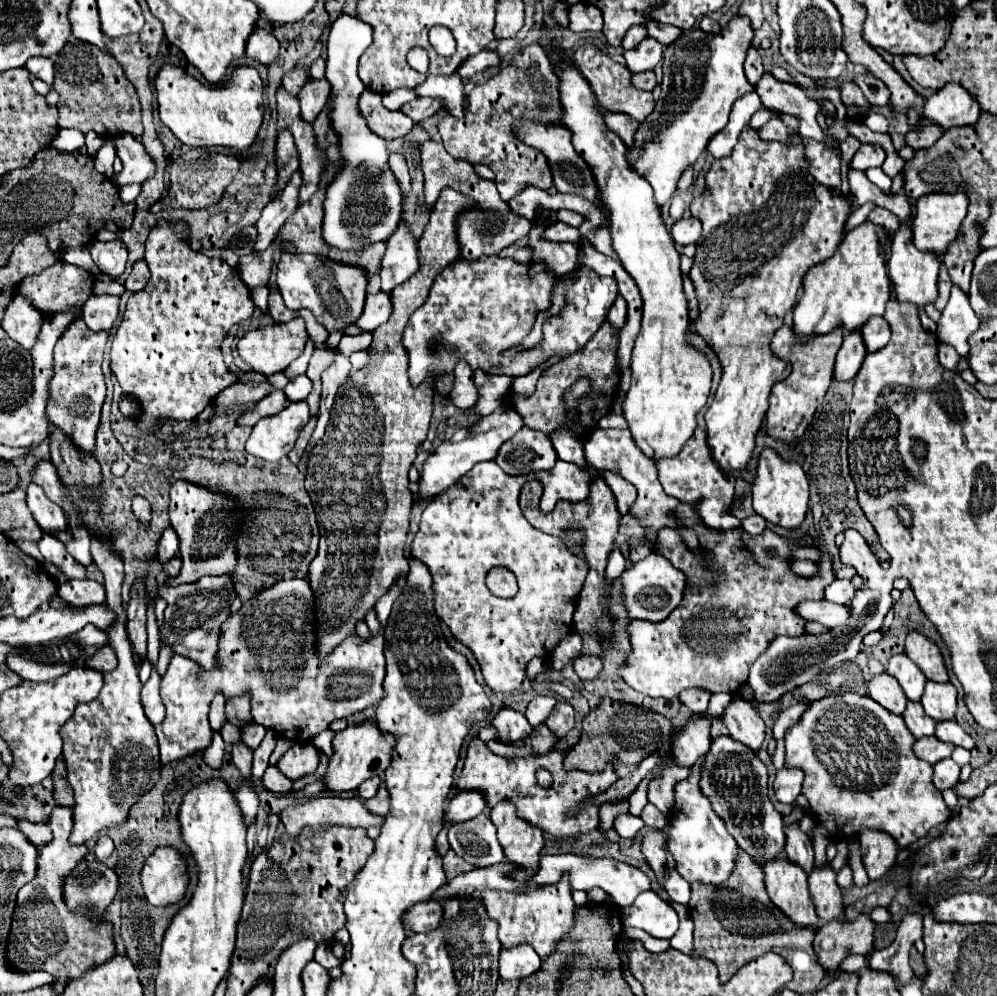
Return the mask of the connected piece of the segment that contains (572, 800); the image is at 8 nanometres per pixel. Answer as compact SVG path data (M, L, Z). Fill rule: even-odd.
M475 736L469 742L467 748L467 760L463 766L463 772L457 780L457 790L479 790L489 808L493 808L497 802L511 800L517 806L519 818L525 822L531 822L533 826L539 826L543 832L553 834L553 836L567 836L567 834L585 834L591 832L599 826L599 808L589 806L581 812L579 818L565 818L565 812L573 808L575 804L581 804L583 800L605 792L617 780L613 766L607 766L601 774L587 774L587 772L567 772L563 768L563 758L565 758L565 748L551 748L551 752L545 754L535 754L535 756L525 756L525 758L503 758L499 754L493 754L479 736ZM539 768L545 768L553 776L553 784L549 788L539 786L535 772Z

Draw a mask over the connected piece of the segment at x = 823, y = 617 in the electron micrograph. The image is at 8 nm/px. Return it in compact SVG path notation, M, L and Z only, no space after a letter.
M807 600L807 602L801 602L795 612L799 616L803 616L805 620L811 620L811 622L819 622L823 626L841 626L847 618L849 618L849 608L843 606L843 604L833 604L833 602L827 602L827 600Z

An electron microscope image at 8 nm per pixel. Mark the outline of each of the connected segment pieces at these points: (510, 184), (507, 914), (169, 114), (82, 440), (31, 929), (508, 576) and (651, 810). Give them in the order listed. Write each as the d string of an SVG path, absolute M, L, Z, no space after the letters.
M529 44L521 52L517 52L499 74L469 92L469 102L461 120L451 116L443 116L437 120L437 130L441 134L445 150L451 156L473 166L489 166L495 172L495 184L505 202L519 194L523 186L535 186L541 190L549 190L553 186L551 170L545 156L527 144L523 146L523 142L519 142L513 134L515 118L537 118L545 124L559 124L559 80L551 68L553 66L547 58L545 48L539 44Z
M563 876L555 884L535 886L531 890L521 890L519 894L485 890L481 894L481 902L489 918L499 922L499 940L503 948L529 944L541 958L547 958L547 954L555 950L557 942L571 930L575 918L575 902L571 898L571 886L567 882L567 876Z
M163 64L153 80L159 116L165 126L187 146L227 146L235 150L249 148L263 122L263 82L253 66L233 70L227 84L207 86L195 80L179 66Z
M79 318L75 320L55 346L55 376L51 380L47 418L51 424L71 436L73 444L91 454L95 448L95 432L99 426L101 406L105 400L105 382L101 372L103 352L109 332L93 332Z
M57 806L51 812L47 822L51 826L53 838L47 842L45 850L39 850L37 858L37 876L31 884L23 886L17 894L17 906L11 922L11 934L7 940L7 962L13 970L33 972L45 970L55 980L75 980L87 974L87 970L113 958L117 946L113 938L113 924L103 918L93 920L91 906L81 910L69 910L63 898L63 882L71 870L87 856L89 848L75 846L69 842L73 830L73 812L71 808Z
M493 568L487 576L487 586L499 598L513 598L517 594L515 576L505 568Z
M647 804L643 808L643 814L641 814L643 822L649 826L649 828L657 828L661 830L665 826L665 814L661 810L657 810L653 804Z

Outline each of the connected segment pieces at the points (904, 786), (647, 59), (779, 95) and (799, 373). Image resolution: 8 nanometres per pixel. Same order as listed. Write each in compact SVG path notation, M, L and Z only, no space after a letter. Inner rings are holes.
M845 692L845 694L831 694L831 696L825 696L821 700L815 700L807 706L807 710L803 712L803 716L799 718L797 724L793 724L787 732L785 732L785 768L799 768L803 770L805 778L803 778L803 790L801 794L809 800L809 810L811 814L815 816L817 824L821 824L827 834L829 834L829 840L831 842L841 842L841 840L853 840L859 836L861 830L865 828L871 828L871 830L881 830L881 832L887 832L891 834L891 838L895 838L897 846L903 850L911 844L915 844L919 838L927 836L931 828L947 822L951 816L953 816L953 810L945 806L943 802L943 796L941 792L933 786L933 766L929 762L923 762L921 758L917 758L913 754L913 744L915 744L915 736L907 730L905 722L901 716L897 714L891 714L889 710L885 710L881 704L877 704L875 700L871 700L869 696L859 696L859 694L853 694L853 692Z
M645 38L637 48L625 50L623 58L631 72L647 72L657 66L661 54L663 54L663 46L659 46L659 42L655 42L653 38Z
M763 74L763 78L757 82L755 92L759 94L763 108L791 114L799 118L799 134L803 138L813 138L819 142L827 142L835 146L833 138L827 138L817 124L817 112L827 101L823 98L813 100L805 96L805 92L793 84L777 82L771 74Z
M783 324L773 340L771 340L771 350L777 358L781 358L783 362L789 362L793 372L789 374L787 380L777 382L771 398L769 398L769 410L767 410L767 434L775 440L783 440L785 444L789 444L791 448L797 446L797 442L801 440L801 436L805 434L807 426L813 420L815 410L823 404L825 392L831 386L833 380L833 364L835 364L835 354L841 346L843 340L843 330L833 330L831 334L825 336L809 336L807 342L797 342L795 334L791 332L789 324Z

